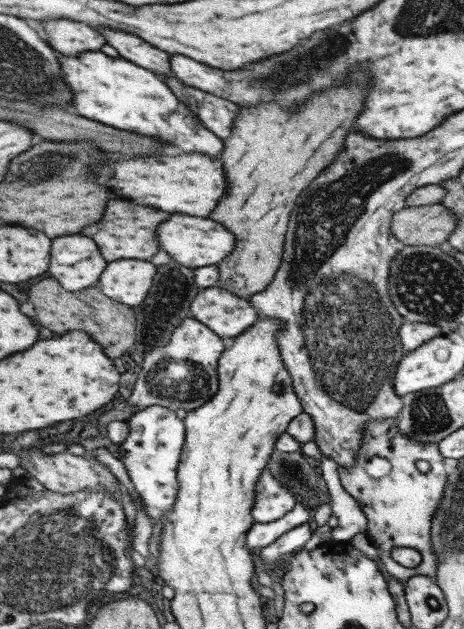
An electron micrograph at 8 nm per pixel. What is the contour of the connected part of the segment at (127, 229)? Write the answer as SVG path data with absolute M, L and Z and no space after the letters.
M111 198L107 201L103 218L82 229L81 232L85 236L93 236L93 242L98 246L101 258L106 264L120 259L149 261L159 249L155 229L159 223L167 219L167 216L168 213L161 210L137 206L129 200Z

